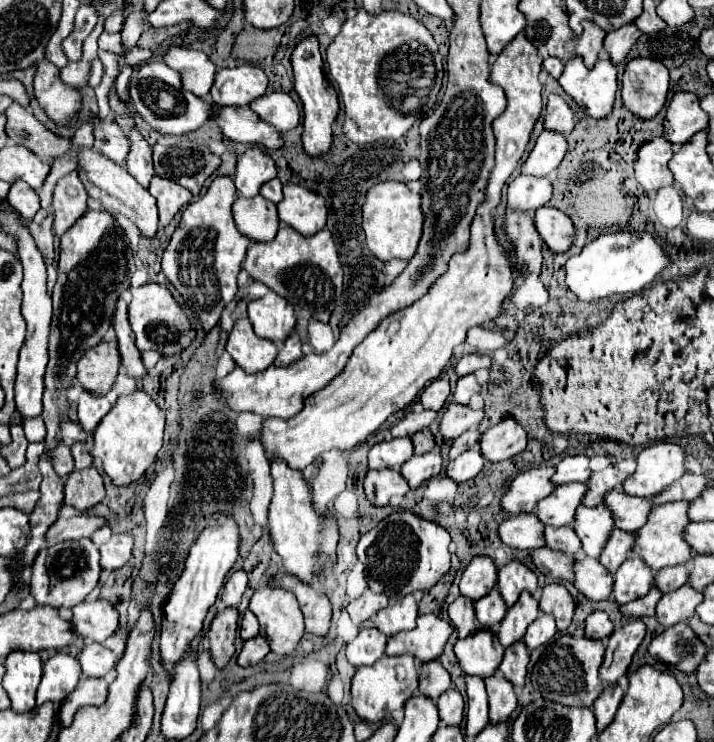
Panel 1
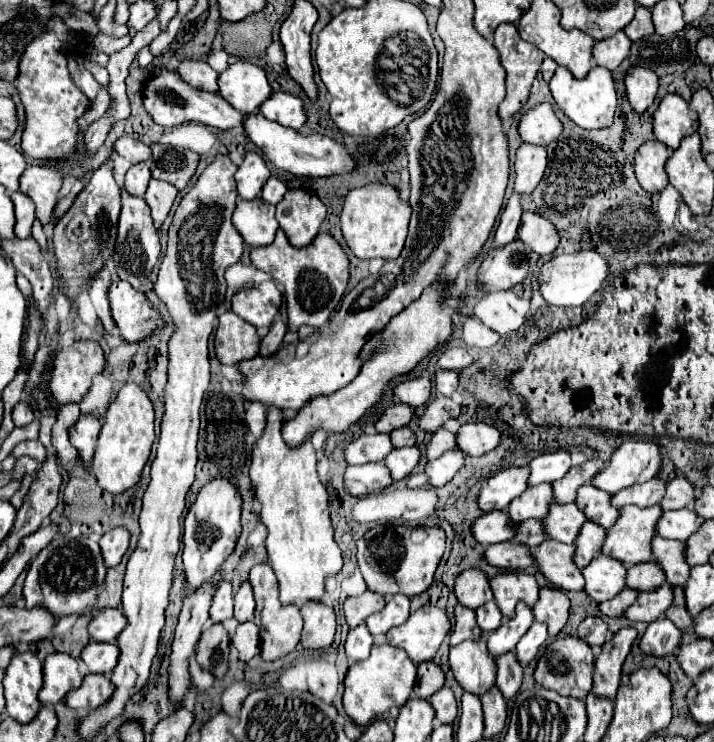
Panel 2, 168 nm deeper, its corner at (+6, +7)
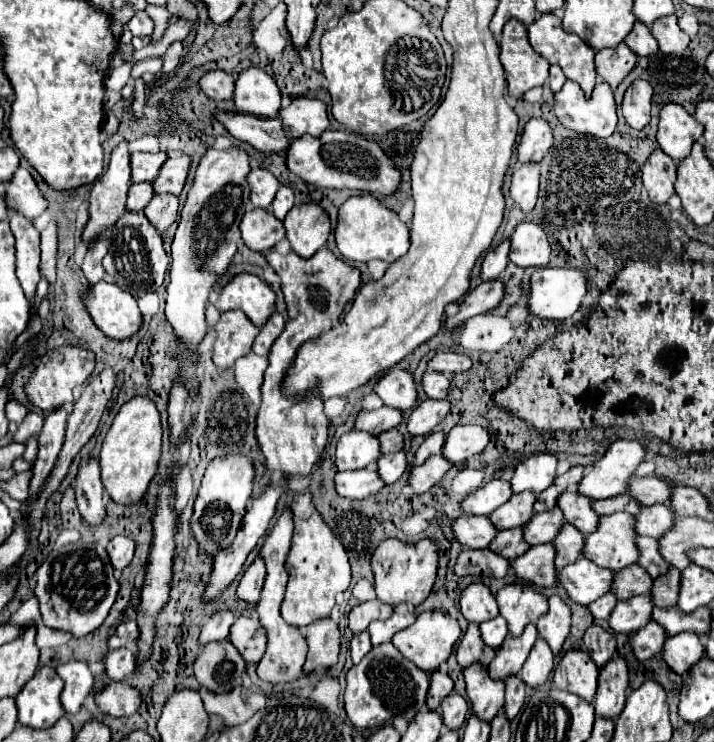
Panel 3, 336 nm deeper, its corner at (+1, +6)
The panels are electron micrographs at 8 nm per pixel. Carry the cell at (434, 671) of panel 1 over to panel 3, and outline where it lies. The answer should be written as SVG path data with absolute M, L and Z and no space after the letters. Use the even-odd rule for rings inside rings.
M435 671L431 673L431 685L427 693L427 707L429 709L439 709L439 703L453 691L453 681L445 671Z

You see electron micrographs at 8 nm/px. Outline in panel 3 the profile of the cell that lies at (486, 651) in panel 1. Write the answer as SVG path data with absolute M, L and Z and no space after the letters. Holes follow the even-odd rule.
M473 663L463 669L467 683L467 697L471 701L473 713L485 721L491 721L503 707L505 683L491 679L481 663Z

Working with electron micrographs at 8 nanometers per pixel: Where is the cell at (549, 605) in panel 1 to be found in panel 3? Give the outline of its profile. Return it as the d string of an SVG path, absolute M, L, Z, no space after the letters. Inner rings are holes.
M559 595L549 597L549 611L539 617L537 629L543 639L547 639L553 653L559 653L563 647L565 637L569 635L571 627L571 609Z

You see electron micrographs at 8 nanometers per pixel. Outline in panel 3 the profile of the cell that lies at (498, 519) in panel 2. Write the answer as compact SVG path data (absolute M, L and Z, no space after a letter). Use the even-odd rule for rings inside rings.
M465 515L453 521L453 533L463 547L471 549L485 549L497 537L497 529L489 521L489 517L475 515Z

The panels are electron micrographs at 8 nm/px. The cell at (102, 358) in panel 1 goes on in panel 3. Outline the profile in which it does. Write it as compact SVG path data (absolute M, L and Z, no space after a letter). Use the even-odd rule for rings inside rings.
M75 345L51 349L39 359L39 365L35 367L35 373L31 375L31 379L25 387L27 397L29 397L29 401L33 401L33 405L43 409L45 413L51 413L61 407L69 407L75 401L73 389L81 387L91 377L93 369L95 369L95 355L89 349L79 349Z

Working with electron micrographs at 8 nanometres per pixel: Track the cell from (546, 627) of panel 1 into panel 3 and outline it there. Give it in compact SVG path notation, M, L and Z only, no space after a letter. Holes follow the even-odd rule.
M537 637L519 677L529 685L529 687L539 687L541 683L545 683L553 671L553 653L551 647L547 645L547 641L543 637Z

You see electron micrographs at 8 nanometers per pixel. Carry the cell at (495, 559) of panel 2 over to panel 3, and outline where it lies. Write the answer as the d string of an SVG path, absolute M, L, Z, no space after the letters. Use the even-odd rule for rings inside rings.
M463 549L455 573L459 577L479 575L479 577L505 577L511 569L511 561L493 553L491 549Z

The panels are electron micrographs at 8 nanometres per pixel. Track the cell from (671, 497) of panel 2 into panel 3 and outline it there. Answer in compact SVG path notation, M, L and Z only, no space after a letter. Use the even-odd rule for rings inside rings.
M635 477L629 493L633 493L633 497L641 497L641 505L655 505L671 499L673 485L661 477Z

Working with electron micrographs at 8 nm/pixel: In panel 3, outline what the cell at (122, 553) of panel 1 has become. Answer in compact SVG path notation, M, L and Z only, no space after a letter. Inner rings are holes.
M117 535L109 541L107 545L107 553L109 553L109 559L111 559L111 565L113 569L121 571L123 567L127 567L133 559L133 551L135 551L135 545L129 537L123 537L123 535Z

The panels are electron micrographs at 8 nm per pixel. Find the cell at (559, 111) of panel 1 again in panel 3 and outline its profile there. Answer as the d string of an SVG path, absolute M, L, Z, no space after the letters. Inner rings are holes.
M531 119L519 141L519 163L541 161L549 147L553 145L553 133L545 119Z

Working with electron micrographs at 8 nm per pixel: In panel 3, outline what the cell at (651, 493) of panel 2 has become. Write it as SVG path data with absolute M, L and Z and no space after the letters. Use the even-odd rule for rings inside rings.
M625 493L625 495L615 495L615 497L609 497L609 499L593 501L593 509L597 509L597 513L601 513L601 515L613 515L617 511L639 513L641 503L635 497L631 497L629 493Z

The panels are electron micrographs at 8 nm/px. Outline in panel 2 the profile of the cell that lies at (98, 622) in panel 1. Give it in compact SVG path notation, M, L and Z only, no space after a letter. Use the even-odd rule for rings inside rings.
M116 608L102 610L88 626L88 632L98 642L112 642L122 632L128 620L124 620L124 614Z

